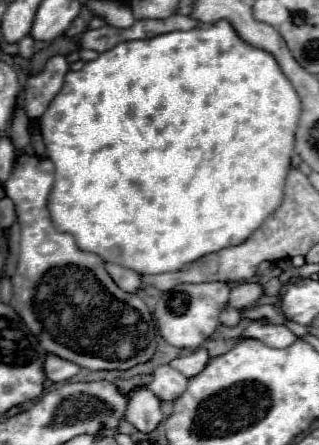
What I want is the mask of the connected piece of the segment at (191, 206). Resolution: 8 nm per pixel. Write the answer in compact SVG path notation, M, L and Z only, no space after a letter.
M218 20L210 26L196 26L186 32L160 34L146 40L120 42L102 52L96 60L84 64L78 72L68 72L62 90L50 102L40 118L46 154L54 162L56 180L48 196L48 210L58 232L72 234L78 248L102 256L106 262L120 264L138 274L162 274L184 268L210 252L228 246L238 246L280 206L286 172L294 150L294 132L300 118L300 98L290 80L280 70L276 58L260 48L244 42L228 20Z

